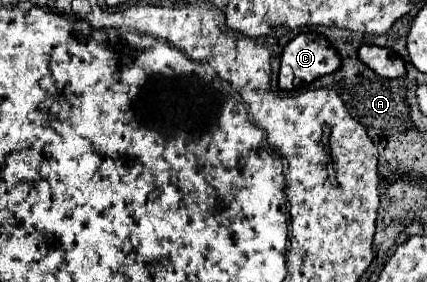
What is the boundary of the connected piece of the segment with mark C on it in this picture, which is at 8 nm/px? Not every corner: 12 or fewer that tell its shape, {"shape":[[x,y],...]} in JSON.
{"shape":[[298,34],[280,58],[278,88],[298,90],[340,68],[320,34]]}

